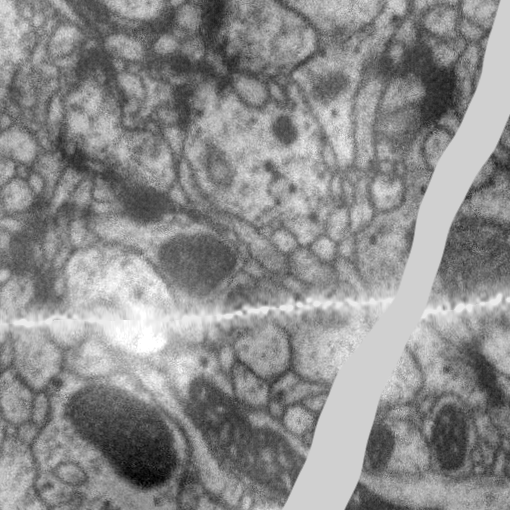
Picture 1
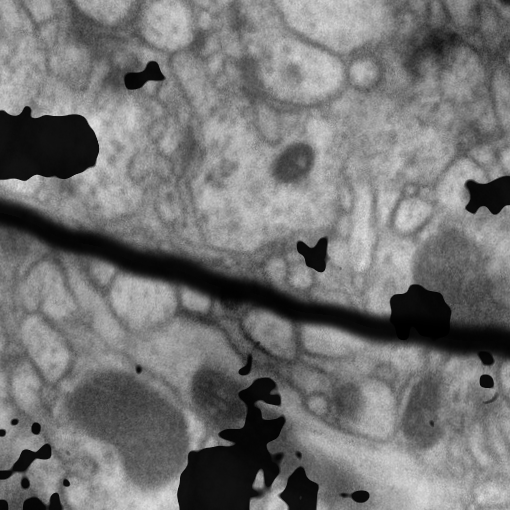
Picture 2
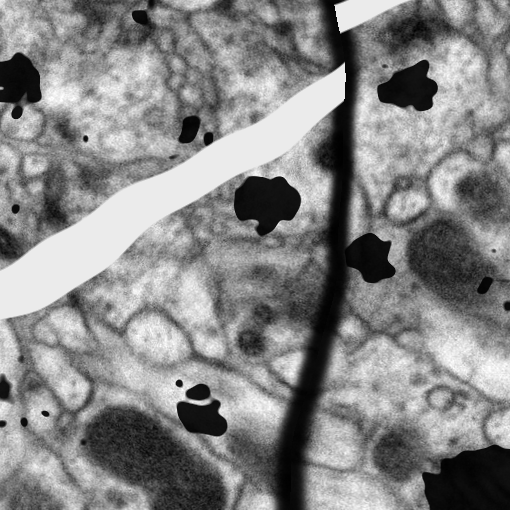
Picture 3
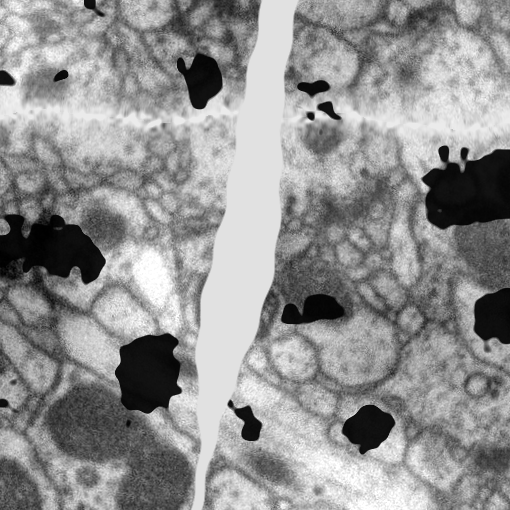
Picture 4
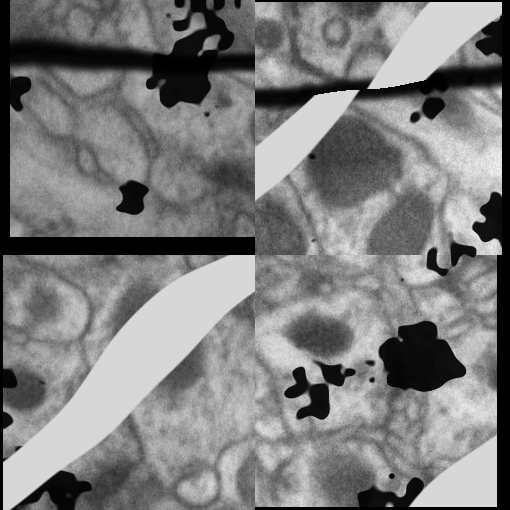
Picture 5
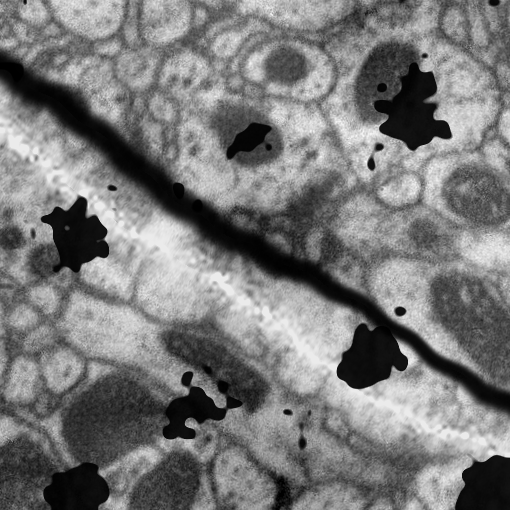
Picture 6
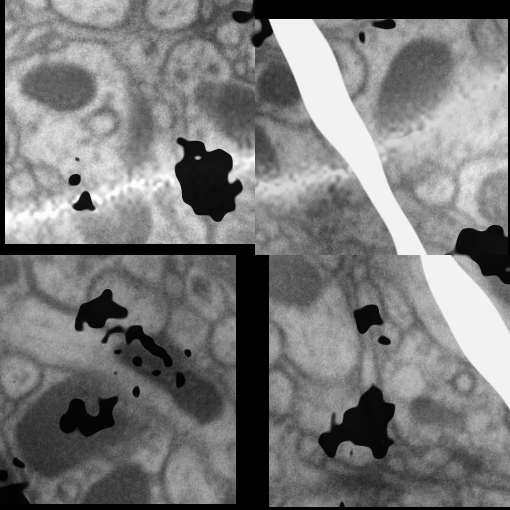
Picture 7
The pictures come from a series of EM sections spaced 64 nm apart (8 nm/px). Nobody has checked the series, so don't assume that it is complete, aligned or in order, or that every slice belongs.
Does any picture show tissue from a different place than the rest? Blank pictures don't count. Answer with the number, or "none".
none

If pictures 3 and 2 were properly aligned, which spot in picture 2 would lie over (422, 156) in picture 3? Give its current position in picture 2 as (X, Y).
(429, 163)

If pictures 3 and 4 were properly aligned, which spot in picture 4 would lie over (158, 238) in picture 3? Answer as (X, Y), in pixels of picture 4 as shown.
(115, 217)

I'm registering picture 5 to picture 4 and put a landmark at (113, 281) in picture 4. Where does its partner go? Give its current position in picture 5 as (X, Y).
(367, 46)

